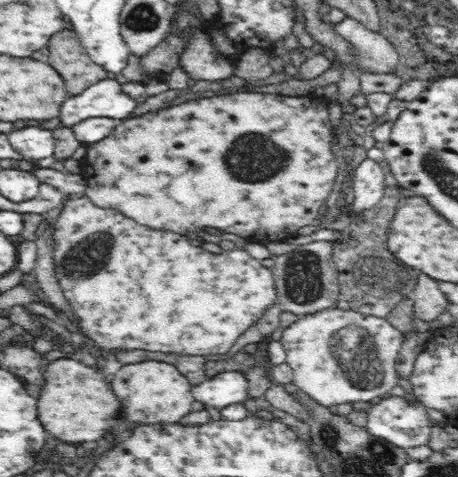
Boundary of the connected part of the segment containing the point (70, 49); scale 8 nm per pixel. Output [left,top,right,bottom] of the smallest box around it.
[48,29,106,96]

